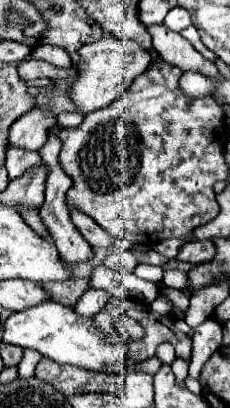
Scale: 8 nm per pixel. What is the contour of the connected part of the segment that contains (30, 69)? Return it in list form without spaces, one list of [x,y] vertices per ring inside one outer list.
[[[27,58],[23,60],[19,66],[19,78],[23,80],[33,80],[33,78],[67,78],[67,76],[77,76],[77,70],[75,68],[67,68],[67,70],[61,70],[61,68],[55,68],[53,64],[49,62],[43,62],[43,60],[33,60],[33,58]]]

